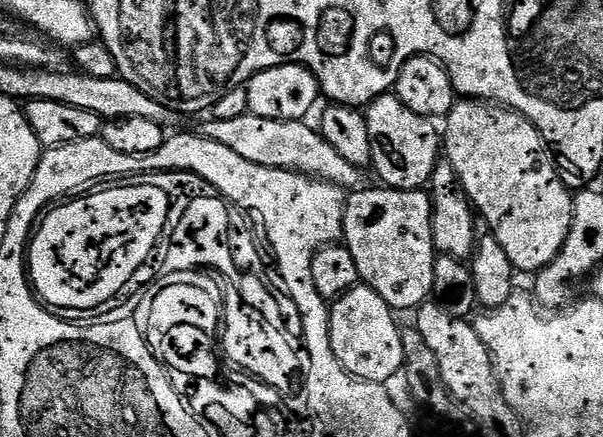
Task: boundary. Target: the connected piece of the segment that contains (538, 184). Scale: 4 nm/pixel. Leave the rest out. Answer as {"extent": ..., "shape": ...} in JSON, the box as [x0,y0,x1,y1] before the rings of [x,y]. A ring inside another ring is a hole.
{"extent":[444,100,574,272],"shape":[[[477,100],[455,101],[444,119],[444,125],[445,161],[450,162],[452,168],[456,168],[466,197],[470,199],[470,205],[480,215],[481,221],[490,225],[487,226],[489,233],[494,235],[500,248],[504,248],[515,271],[537,272],[550,266],[568,240],[568,232],[572,228],[574,199],[570,187],[560,173],[559,163],[551,147],[542,139],[542,133],[523,114],[517,114],[515,110],[504,106]]]}

